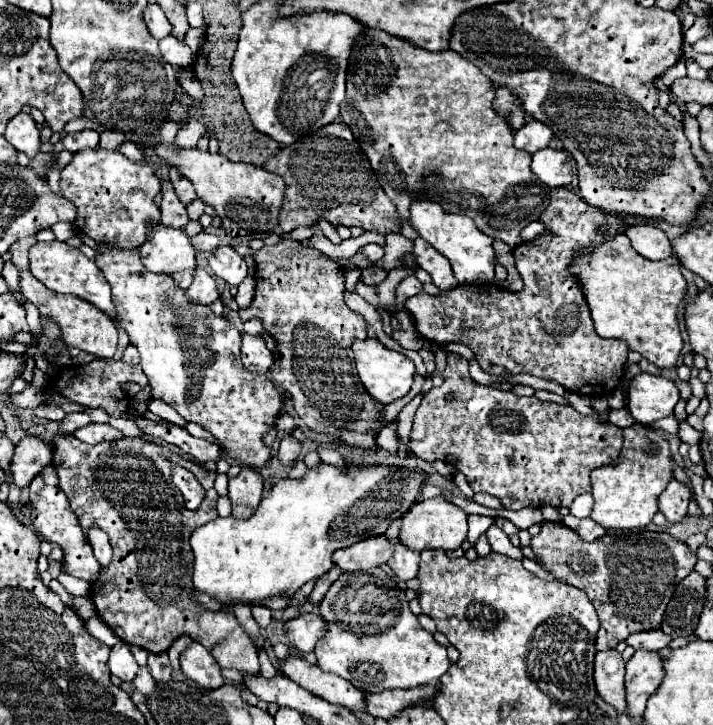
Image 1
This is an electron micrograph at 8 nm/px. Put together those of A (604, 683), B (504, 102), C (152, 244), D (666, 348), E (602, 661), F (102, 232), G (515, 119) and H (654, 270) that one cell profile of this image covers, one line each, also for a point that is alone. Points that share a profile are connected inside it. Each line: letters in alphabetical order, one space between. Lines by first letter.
A E
B G
C
D H
F

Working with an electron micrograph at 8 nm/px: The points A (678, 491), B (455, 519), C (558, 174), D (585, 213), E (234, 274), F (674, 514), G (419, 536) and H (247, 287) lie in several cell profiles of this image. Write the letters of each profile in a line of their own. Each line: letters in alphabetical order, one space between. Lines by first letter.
A F
B G
C
D
E
H

